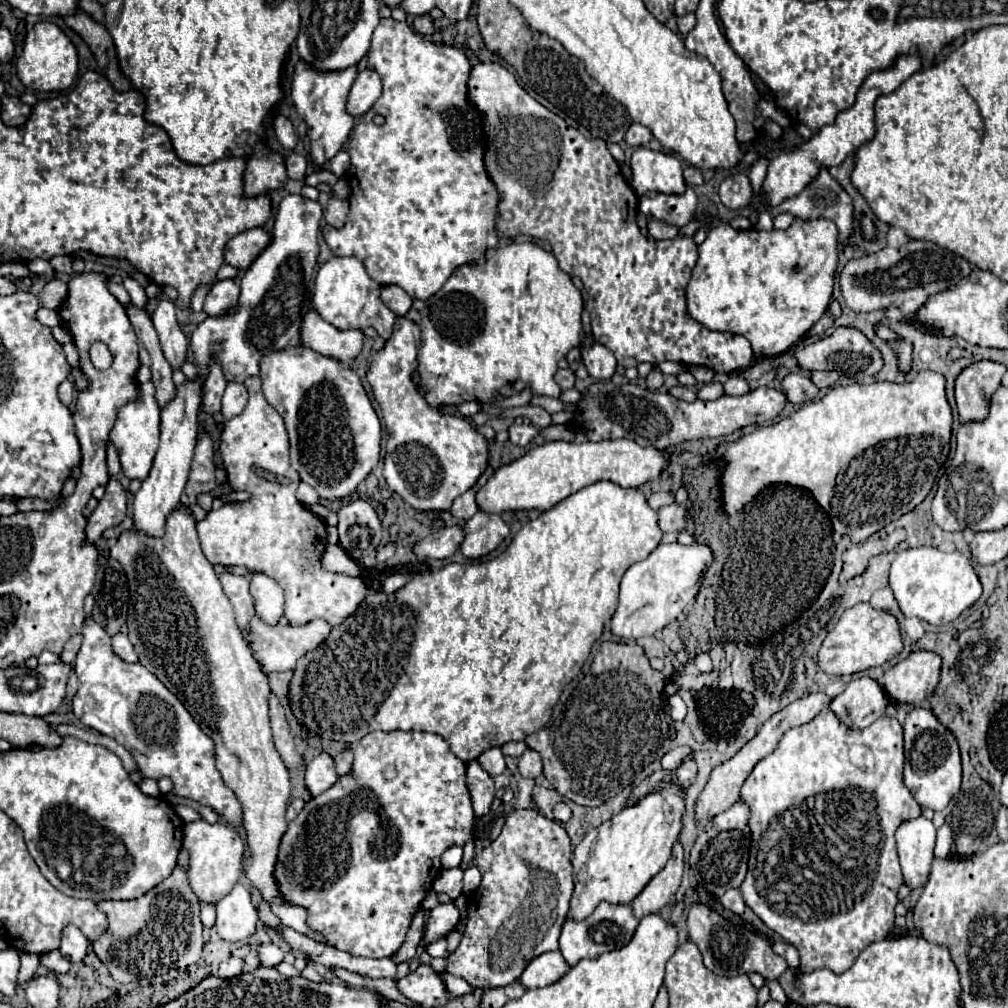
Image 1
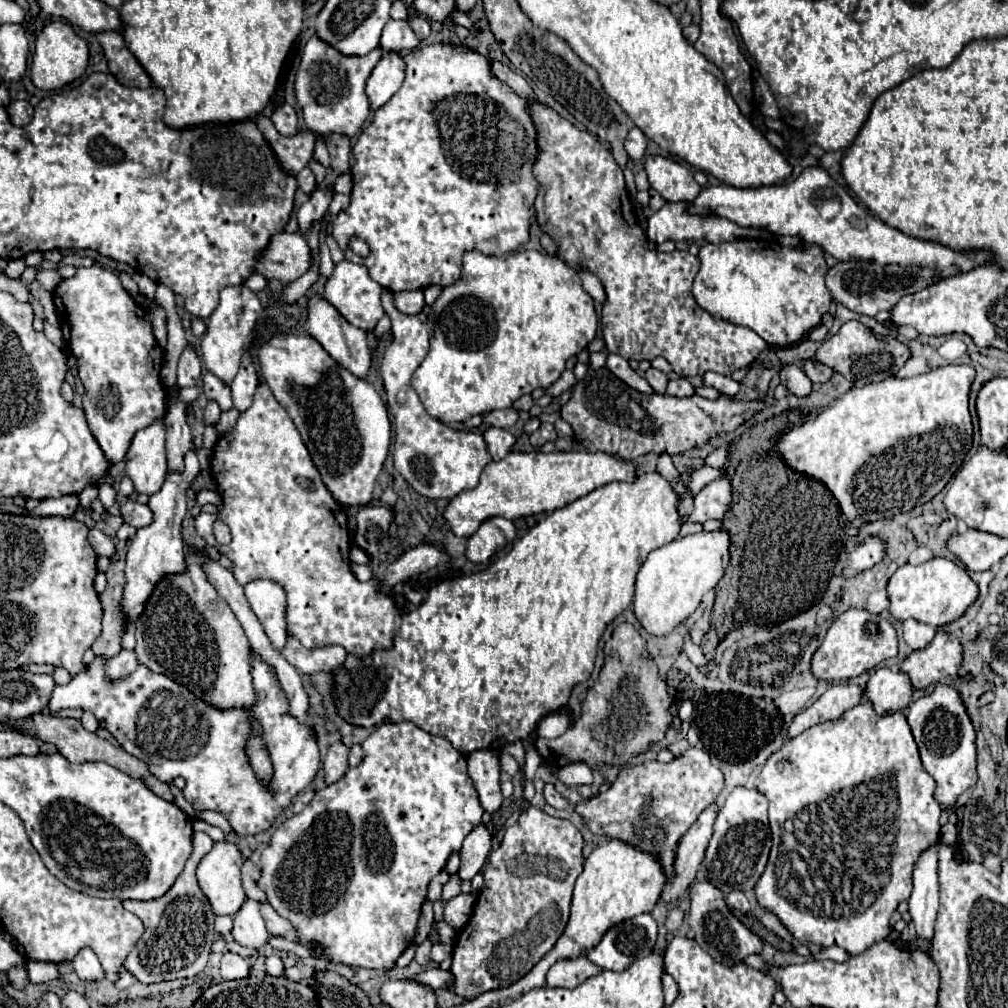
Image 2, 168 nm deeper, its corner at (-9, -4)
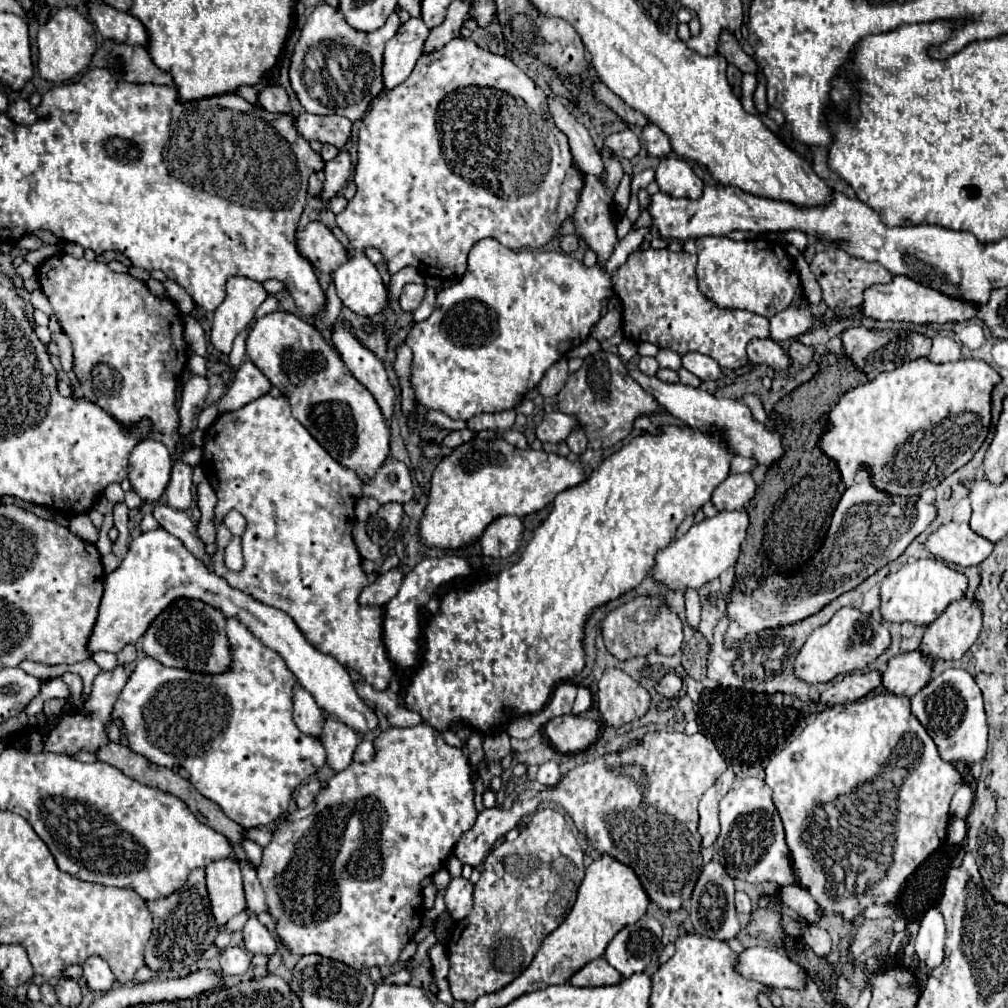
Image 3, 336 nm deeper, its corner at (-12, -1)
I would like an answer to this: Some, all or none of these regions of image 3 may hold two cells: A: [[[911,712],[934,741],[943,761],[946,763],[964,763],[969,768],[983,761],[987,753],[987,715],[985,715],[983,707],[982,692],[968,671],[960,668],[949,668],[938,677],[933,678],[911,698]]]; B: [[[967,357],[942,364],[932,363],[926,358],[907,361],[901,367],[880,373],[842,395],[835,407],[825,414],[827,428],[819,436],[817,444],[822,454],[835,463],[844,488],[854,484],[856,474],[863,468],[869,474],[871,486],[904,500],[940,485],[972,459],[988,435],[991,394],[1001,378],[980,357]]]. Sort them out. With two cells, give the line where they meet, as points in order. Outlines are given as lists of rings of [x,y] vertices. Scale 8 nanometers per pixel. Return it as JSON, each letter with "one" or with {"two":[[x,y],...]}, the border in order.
{"A":"one","B":"one"}

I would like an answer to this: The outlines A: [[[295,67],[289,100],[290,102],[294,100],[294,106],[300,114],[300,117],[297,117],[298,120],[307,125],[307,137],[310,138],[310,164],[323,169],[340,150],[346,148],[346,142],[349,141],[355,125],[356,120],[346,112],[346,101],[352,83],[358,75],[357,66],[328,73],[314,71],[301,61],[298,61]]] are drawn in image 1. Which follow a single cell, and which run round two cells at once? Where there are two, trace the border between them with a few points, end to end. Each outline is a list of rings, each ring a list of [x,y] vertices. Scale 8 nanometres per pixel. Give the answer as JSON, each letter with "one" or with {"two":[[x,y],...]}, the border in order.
{"A":"one"}

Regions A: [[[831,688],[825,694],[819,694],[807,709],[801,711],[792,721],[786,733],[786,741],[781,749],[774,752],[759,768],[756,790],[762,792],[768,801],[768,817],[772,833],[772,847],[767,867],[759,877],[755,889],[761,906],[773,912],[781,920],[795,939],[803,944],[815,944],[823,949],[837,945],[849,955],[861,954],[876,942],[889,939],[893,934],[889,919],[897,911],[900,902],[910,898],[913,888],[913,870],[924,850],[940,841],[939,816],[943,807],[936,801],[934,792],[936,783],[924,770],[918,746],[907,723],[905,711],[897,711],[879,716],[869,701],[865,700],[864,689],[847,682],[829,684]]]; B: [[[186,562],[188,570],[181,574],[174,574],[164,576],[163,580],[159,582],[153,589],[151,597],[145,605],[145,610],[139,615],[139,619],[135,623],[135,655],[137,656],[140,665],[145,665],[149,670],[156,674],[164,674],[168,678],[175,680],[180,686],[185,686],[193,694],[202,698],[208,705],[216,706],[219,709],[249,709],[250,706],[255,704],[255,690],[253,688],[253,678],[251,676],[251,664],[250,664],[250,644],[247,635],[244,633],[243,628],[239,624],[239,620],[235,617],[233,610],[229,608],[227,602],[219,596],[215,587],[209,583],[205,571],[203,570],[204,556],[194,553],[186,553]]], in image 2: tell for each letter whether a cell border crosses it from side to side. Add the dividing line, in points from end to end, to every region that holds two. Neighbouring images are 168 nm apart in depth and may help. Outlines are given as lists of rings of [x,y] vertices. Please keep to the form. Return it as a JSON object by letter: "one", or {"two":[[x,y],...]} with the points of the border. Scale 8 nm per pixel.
{"A":{"two":[[864,700],[834,719],[811,725],[797,735],[787,738]]},"B":"one"}

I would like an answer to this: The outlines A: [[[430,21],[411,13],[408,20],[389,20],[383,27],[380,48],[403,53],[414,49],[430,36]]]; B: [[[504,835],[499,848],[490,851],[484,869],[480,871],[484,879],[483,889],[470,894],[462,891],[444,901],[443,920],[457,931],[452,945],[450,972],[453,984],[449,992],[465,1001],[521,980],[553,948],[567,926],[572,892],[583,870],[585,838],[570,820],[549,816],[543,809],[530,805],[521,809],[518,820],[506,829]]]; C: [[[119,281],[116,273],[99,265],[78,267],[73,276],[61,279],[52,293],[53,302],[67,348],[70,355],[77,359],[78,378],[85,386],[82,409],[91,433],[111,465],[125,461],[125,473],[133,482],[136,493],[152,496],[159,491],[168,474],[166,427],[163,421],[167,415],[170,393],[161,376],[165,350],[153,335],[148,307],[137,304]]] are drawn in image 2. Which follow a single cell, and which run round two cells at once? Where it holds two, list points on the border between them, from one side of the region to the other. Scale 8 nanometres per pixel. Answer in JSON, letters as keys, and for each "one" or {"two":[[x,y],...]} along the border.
{"A":{"two":[[408,20],[408,26],[422,41]]},"B":{"two":[[478,893],[471,915],[465,925],[457,931]]},"C":{"two":[[162,422],[155,420],[139,429],[132,437],[130,445],[124,454],[124,459]]}}

